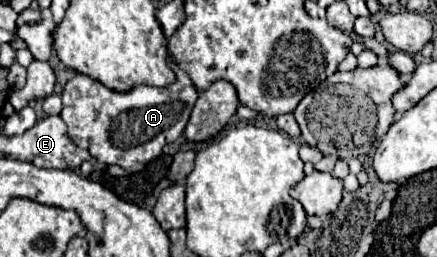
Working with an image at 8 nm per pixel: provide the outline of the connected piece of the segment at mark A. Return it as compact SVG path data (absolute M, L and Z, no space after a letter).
M169 59L169 67L175 73L175 83L167 87L137 85L125 93L107 89L103 83L77 73L67 81L63 89L61 119L67 123L69 139L87 149L97 161L105 165L119 165L131 169L137 163L149 163L159 157L167 143L179 139L185 131L189 115L199 97L189 75Z

